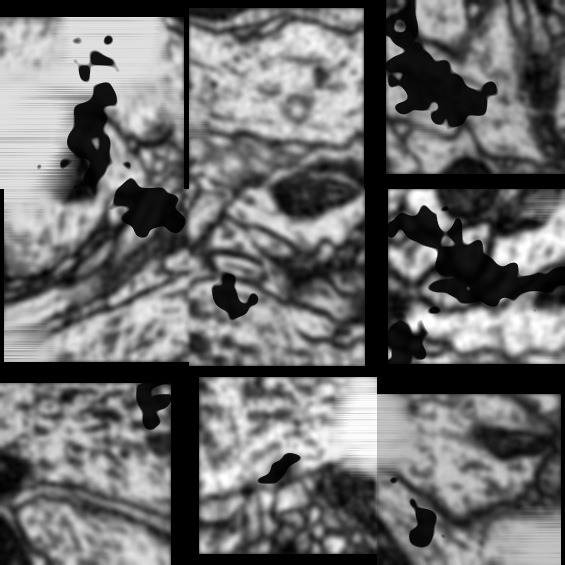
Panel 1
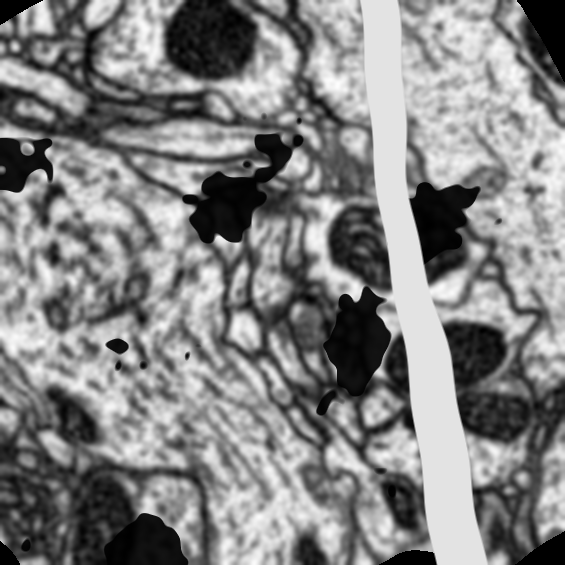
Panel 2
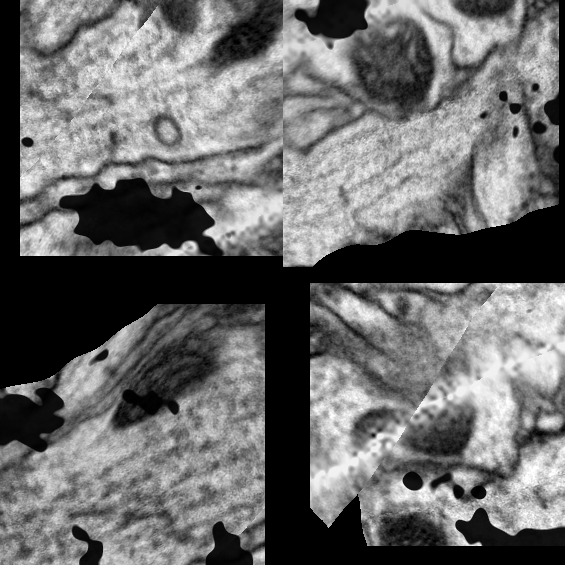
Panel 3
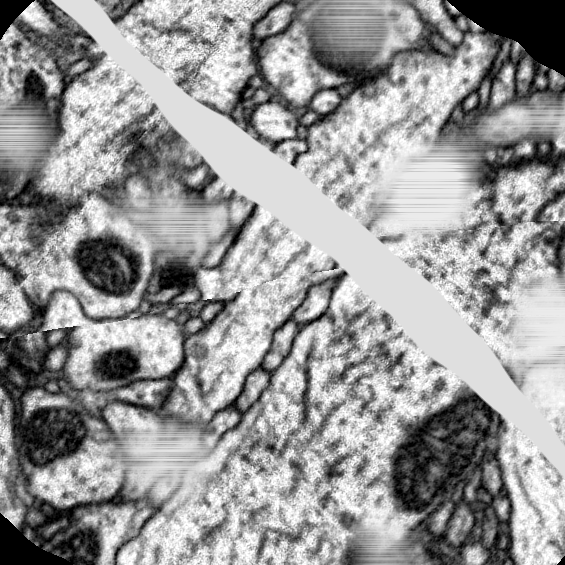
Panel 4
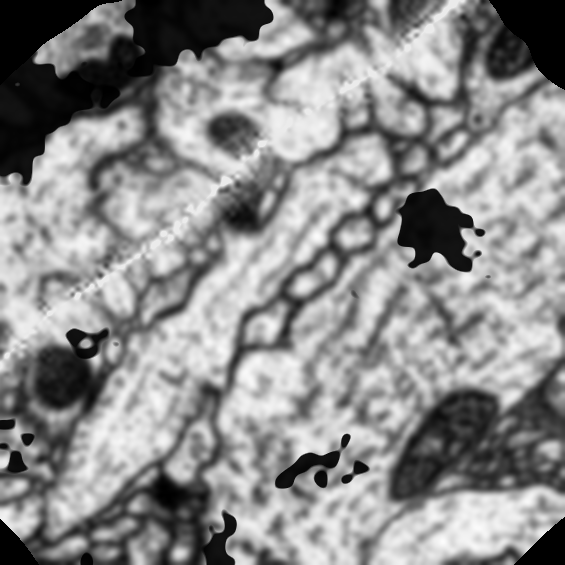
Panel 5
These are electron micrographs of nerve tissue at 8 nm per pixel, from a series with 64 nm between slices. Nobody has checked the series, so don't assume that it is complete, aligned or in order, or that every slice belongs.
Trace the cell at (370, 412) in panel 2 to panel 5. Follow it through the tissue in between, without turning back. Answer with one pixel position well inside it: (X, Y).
(397, 112)

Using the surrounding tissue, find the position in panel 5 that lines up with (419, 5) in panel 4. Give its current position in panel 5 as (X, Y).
(26, 450)

